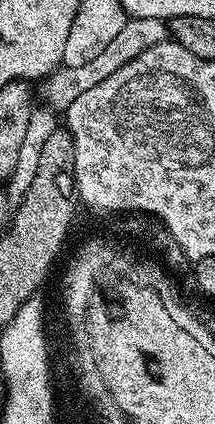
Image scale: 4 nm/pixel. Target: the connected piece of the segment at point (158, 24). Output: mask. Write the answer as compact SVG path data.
M131 17L124 23L124 31L100 51L100 55L95 55L92 63L83 63L81 67L68 67L62 65L54 70L49 77L41 82L42 89L46 92L45 104L55 111L65 111L76 103L76 98L84 95L84 91L89 91L91 87L96 87L96 83L104 83L108 75L113 75L115 71L120 71L124 63L132 63L136 55L148 51L148 47L156 47L156 43L164 43L170 37L170 26L160 19L136 19Z

